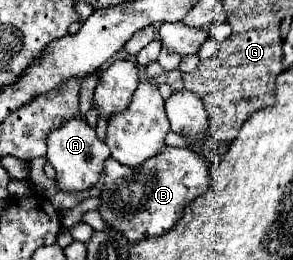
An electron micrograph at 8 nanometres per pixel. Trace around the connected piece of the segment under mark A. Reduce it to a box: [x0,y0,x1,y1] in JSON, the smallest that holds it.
[46,116,110,194]

